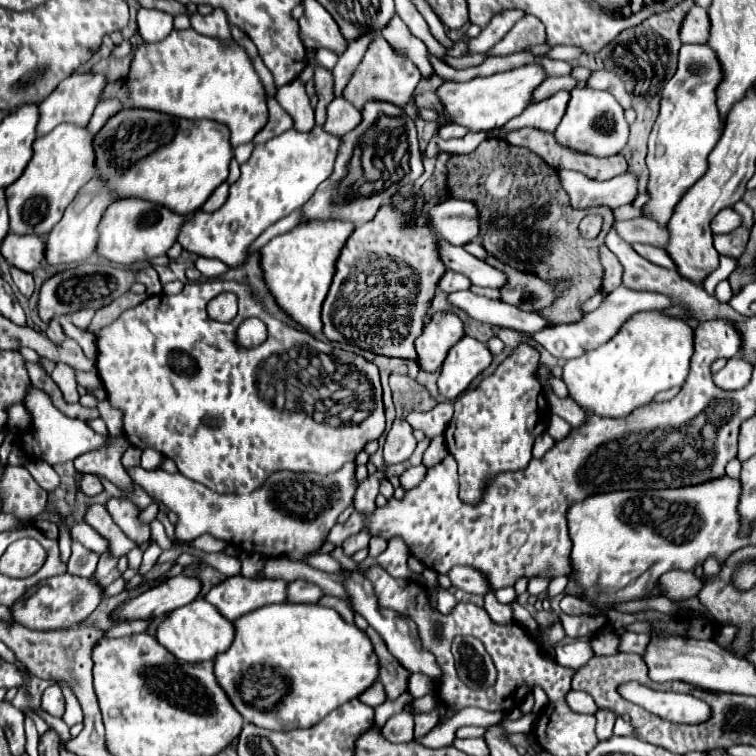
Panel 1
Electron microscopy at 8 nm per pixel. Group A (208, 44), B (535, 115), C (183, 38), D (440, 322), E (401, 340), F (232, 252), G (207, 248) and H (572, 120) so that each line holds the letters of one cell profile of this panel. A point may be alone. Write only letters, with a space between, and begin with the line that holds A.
A C
B
D
E
F G
H

